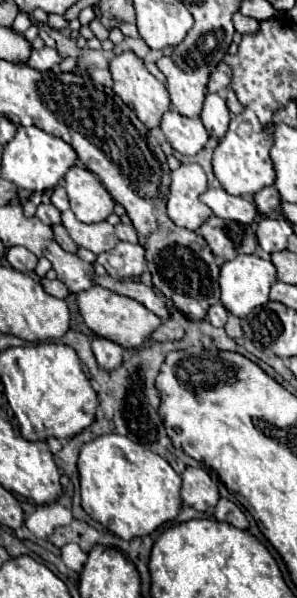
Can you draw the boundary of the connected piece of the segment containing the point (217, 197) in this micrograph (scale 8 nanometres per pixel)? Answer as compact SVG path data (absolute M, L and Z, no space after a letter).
M210 187L204 195L200 195L200 201L204 205L208 205L212 209L212 213L216 217L220 217L220 219L228 219L228 221L238 221L238 223L250 225L258 217L258 211L256 211L252 201L248 201L246 197L228 195L224 189Z

